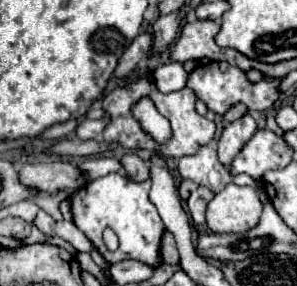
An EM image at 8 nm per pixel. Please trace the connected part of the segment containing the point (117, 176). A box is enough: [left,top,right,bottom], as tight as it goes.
[71,173,165,269]

